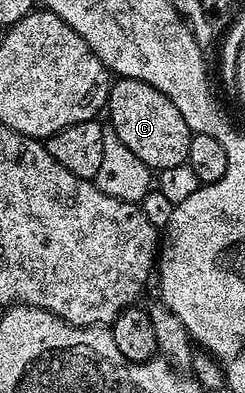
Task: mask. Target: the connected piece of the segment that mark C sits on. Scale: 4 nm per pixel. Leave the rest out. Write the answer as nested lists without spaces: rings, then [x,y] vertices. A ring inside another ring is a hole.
[[[117,77],[108,90],[107,114],[107,121],[114,126],[121,143],[152,172],[187,163],[192,130],[182,120],[182,112],[158,88],[142,80]]]

